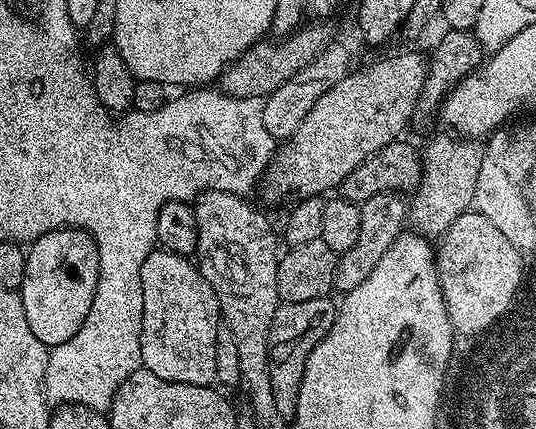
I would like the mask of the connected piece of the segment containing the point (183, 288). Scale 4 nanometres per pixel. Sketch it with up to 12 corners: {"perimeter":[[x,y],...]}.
{"perimeter":[[192,258],[143,261],[141,365],[217,383],[215,289]]}

